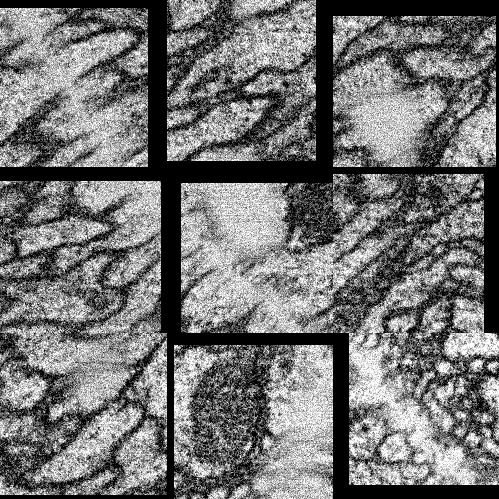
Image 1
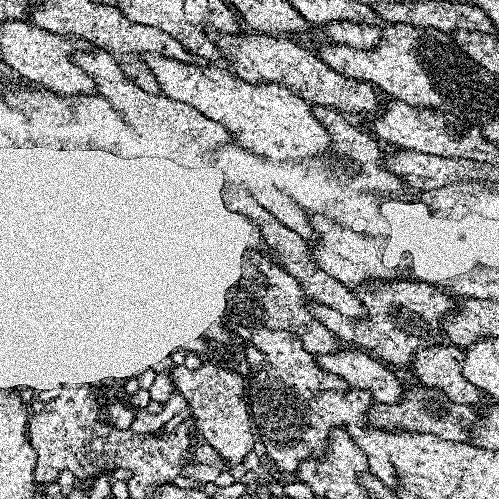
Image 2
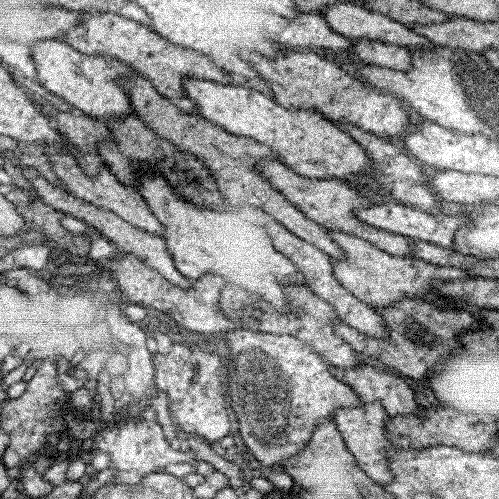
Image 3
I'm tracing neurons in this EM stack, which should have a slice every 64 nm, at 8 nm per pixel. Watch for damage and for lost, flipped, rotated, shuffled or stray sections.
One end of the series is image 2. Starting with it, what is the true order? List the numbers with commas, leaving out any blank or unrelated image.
2, 3, 1

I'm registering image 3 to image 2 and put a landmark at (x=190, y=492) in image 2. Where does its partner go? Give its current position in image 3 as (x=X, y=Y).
(x=164, y=478)

